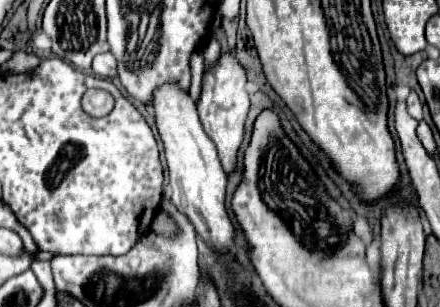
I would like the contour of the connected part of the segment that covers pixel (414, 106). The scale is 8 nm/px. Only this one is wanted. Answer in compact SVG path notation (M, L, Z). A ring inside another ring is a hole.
M411 92L411 94L409 94L409 98L407 98L407 110L409 110L409 114L411 114L415 120L421 120L421 118L423 118L423 116L421 116L421 100L419 100L417 92Z

